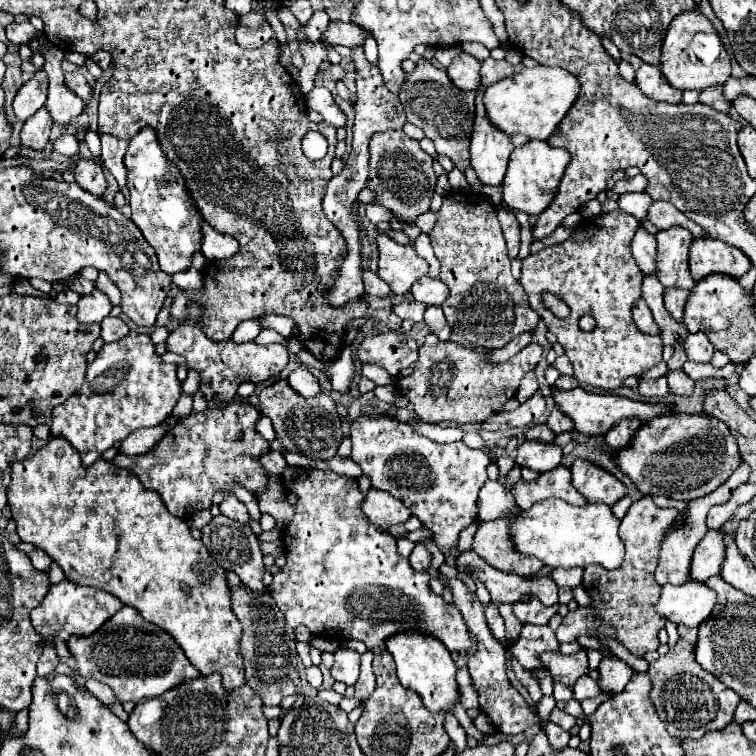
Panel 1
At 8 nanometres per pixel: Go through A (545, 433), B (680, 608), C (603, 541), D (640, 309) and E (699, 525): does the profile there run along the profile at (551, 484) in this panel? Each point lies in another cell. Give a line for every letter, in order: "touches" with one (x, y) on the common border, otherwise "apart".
A: apart
B: apart
C: touches (554, 497)
D: apart
E: apart

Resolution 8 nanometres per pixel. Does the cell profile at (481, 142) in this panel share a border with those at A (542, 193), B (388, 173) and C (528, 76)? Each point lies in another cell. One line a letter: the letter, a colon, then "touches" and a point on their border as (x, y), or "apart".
A: touches (509, 158)
B: apart
C: touches (494, 124)

